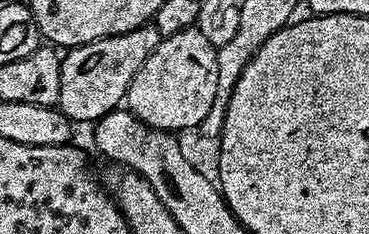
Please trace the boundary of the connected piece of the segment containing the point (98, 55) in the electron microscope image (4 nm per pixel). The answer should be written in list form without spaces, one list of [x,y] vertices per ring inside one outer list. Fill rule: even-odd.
[[[145,24],[124,34],[113,34],[111,38],[99,38],[82,46],[71,47],[60,64],[62,88],[58,109],[76,124],[94,124],[102,115],[117,109],[125,101],[138,68],[142,68],[148,54],[158,48],[160,39],[155,24]]]

